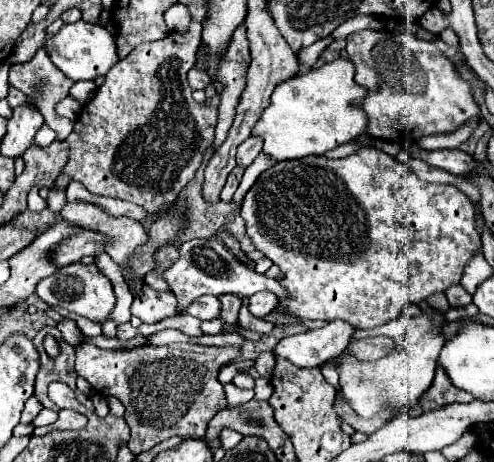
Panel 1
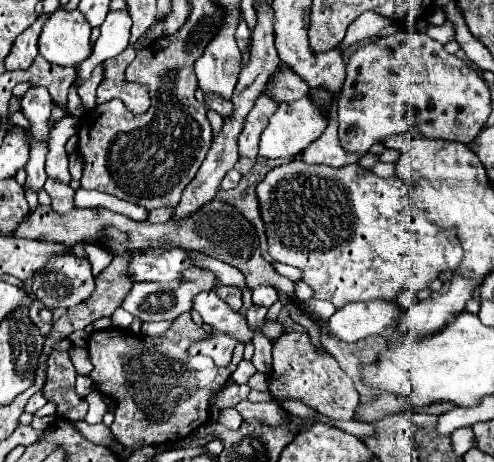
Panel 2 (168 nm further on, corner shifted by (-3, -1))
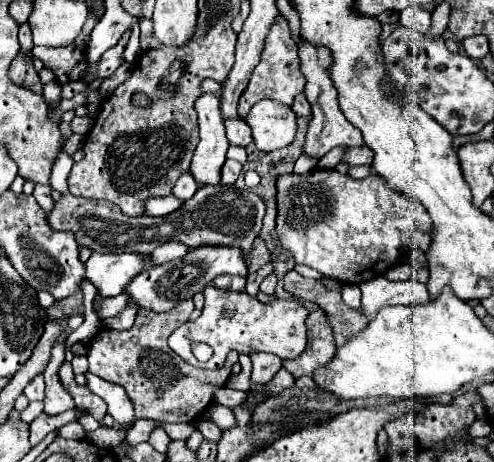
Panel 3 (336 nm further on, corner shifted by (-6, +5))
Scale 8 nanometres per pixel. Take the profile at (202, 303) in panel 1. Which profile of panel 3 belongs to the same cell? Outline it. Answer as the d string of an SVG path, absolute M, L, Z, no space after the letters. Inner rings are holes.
M213 285L203 291L205 303L201 317L195 321L187 321L169 337L169 347L189 365L202 369L219 369L229 351L237 353L273 353L281 359L295 359L303 353L307 345L307 327L305 319L309 311L295 299L275 299L269 303L261 303L259 299L247 295L245 291L221 291ZM192 343L207 343L213 349L213 357L208 362L198 364L193 357Z

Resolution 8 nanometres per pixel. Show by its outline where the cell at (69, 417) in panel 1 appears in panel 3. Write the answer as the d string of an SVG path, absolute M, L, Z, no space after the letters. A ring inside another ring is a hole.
M29 401L29 405L21 411L21 419L25 421L25 423L31 423L37 415L41 415L43 413L43 403L35 403L35 401Z

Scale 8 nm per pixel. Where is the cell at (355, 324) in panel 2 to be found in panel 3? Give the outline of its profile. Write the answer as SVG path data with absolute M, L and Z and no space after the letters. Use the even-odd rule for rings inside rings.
M375 277L371 281L361 283L361 293L363 293L361 313L369 317L375 315L385 305L417 305L431 301L427 285L417 281L415 277L407 281L389 281L385 277Z

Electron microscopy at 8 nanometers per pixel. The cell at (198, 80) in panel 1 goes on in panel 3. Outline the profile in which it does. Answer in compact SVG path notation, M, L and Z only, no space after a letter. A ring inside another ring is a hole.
M233 119L233 121L225 121L225 133L229 139L229 145L239 145L239 147L247 147L253 139L251 139L251 129L245 125L245 121L241 119Z

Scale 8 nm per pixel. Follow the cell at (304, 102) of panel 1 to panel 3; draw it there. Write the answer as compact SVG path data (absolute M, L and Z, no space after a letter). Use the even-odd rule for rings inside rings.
M261 99L243 119L251 127L253 143L261 151L275 151L287 147L295 137L295 113L291 107L271 99Z

